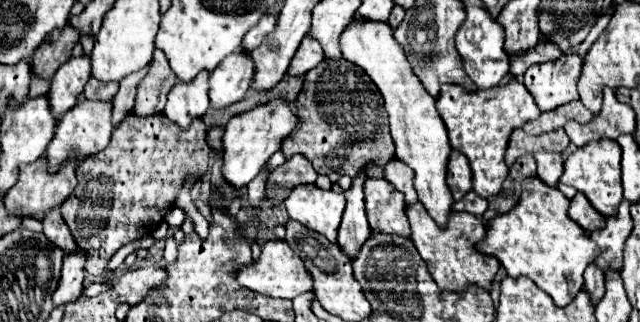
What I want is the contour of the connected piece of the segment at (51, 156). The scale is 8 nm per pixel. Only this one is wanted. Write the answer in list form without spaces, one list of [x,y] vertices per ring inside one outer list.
[[[78,101],[72,109],[68,109],[62,119],[56,125],[56,135],[50,141],[46,149],[46,157],[50,161],[50,169],[58,169],[72,153],[76,153],[76,159],[84,159],[88,155],[94,155],[102,151],[112,137],[112,101]]]

